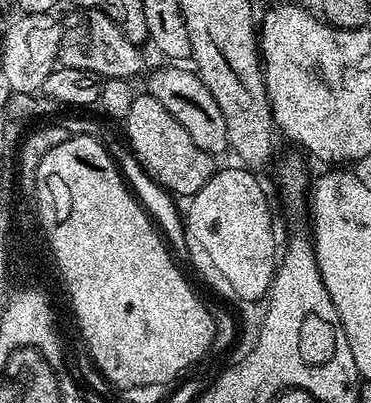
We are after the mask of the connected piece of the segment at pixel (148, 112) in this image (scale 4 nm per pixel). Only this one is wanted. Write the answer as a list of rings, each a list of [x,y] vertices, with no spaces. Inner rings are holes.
[[[149,94],[135,95],[132,102],[132,110],[128,110],[124,121],[126,127],[125,139],[128,141],[129,149],[143,166],[143,170],[150,175],[160,187],[165,188],[175,197],[189,198],[196,195],[212,178],[216,171],[215,157],[208,155],[196,142],[192,142],[188,130],[156,102]]]

